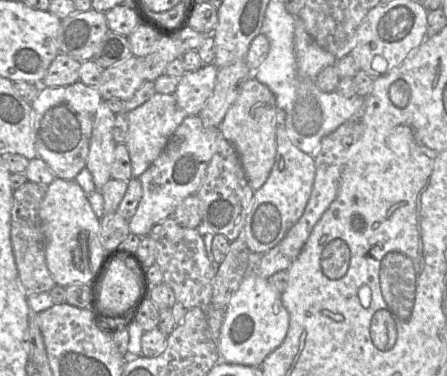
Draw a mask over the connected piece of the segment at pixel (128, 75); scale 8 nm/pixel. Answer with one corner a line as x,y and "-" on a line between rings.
143,58
127,60
105,68
97,87
103,100
120,98
128,101
145,82

